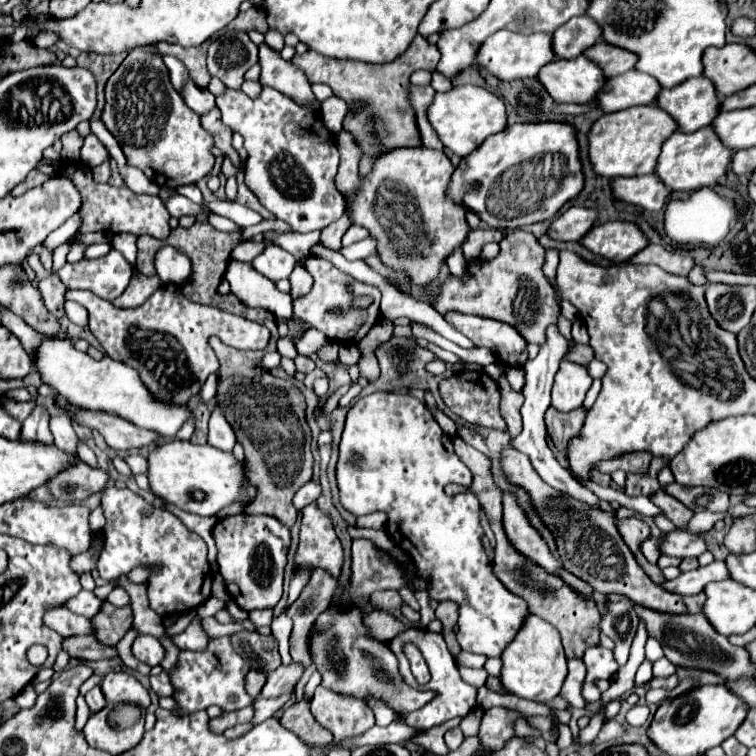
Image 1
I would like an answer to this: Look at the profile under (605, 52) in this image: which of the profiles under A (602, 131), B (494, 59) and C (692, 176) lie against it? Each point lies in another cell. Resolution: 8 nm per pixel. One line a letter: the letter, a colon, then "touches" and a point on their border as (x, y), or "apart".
A: apart
B: apart
C: apart

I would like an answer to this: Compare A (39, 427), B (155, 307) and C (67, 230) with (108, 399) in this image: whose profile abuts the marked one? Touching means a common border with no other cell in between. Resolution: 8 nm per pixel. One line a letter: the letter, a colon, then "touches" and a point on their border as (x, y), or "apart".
A: apart
B: touches (143, 381)
C: apart

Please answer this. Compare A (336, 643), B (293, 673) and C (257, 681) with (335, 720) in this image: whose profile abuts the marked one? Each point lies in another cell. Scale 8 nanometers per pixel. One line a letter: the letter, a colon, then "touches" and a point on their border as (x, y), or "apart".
A: touches (340, 695)
B: apart
C: apart

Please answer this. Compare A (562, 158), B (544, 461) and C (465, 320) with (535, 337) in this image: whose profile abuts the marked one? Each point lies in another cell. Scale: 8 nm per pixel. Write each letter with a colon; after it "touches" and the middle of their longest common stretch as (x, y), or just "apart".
A: touches (512, 229)
B: touches (544, 332)
C: touches (493, 319)

